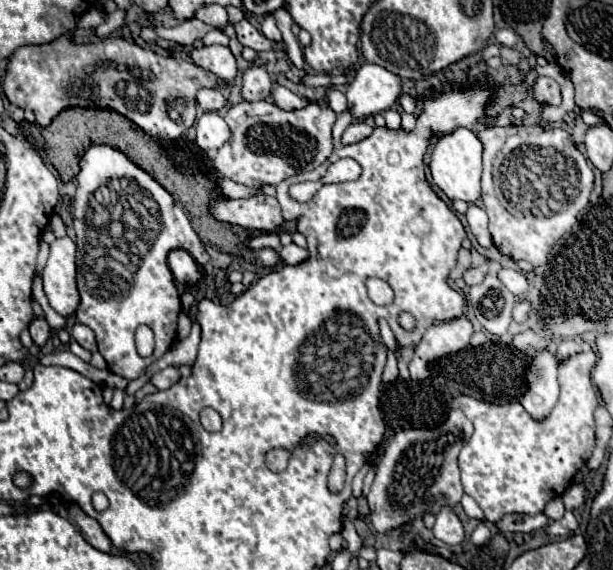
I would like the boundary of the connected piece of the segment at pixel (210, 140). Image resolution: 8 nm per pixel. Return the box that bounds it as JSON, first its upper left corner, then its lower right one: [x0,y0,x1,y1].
[196,112,230,152]

